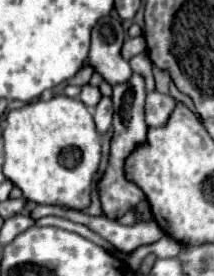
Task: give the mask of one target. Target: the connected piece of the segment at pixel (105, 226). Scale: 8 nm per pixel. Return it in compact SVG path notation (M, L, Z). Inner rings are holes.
M37 205L31 211L33 219L45 217L45 215L57 215L57 217L67 217L71 221L83 223L87 225L91 231L99 233L103 239L107 239L115 249L129 253L141 245L151 245L155 241L159 241L165 233L163 229L157 225L155 219L151 221L139 221L137 225L119 225L113 219L107 217L91 217L85 211L69 211L63 207L51 207L51 205Z

